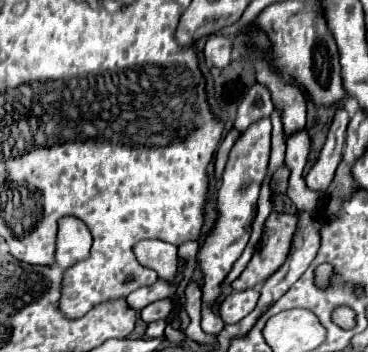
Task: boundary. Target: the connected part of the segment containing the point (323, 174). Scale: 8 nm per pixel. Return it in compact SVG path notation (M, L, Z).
M337 108L335 112L335 120L331 124L327 142L321 150L321 156L317 160L317 164L309 170L309 174L305 176L307 188L309 190L317 190L317 192L325 192L335 176L335 170L339 166L341 160L341 150L345 144L345 130L349 124L349 114L345 108Z

